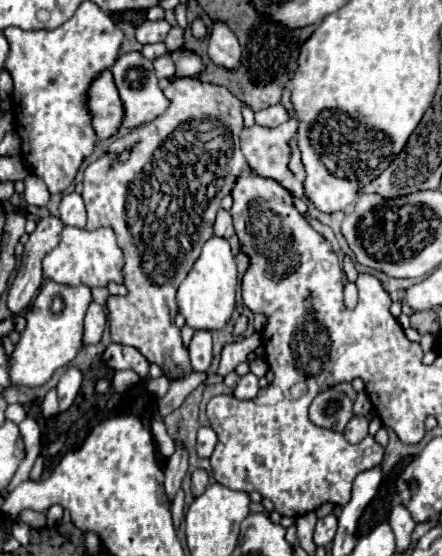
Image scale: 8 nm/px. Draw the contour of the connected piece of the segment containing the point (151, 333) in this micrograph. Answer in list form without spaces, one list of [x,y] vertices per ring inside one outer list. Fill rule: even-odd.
[[[174,80],[164,92],[170,98],[170,108],[162,116],[158,116],[158,120],[152,120],[150,124],[126,134],[124,138],[114,140],[106,156],[92,162],[84,170],[82,198],[88,210],[86,228],[94,230],[106,224],[112,226],[118,238],[118,246],[124,250],[124,286],[128,288],[128,296],[108,298],[112,342],[138,348],[150,362],[156,362],[164,374],[178,378],[190,374],[192,368],[188,360],[188,350],[182,346],[180,330],[174,324],[174,318],[178,314],[176,292],[198,260],[204,242],[212,238],[212,226],[220,200],[230,192],[234,180],[238,178],[238,172],[248,168],[248,164],[240,152],[238,140],[238,134],[242,130],[242,102],[226,86],[202,80]],[[132,142],[136,142],[136,146],[132,148],[130,158],[110,168],[110,156],[116,154],[120,148],[132,146]]]

